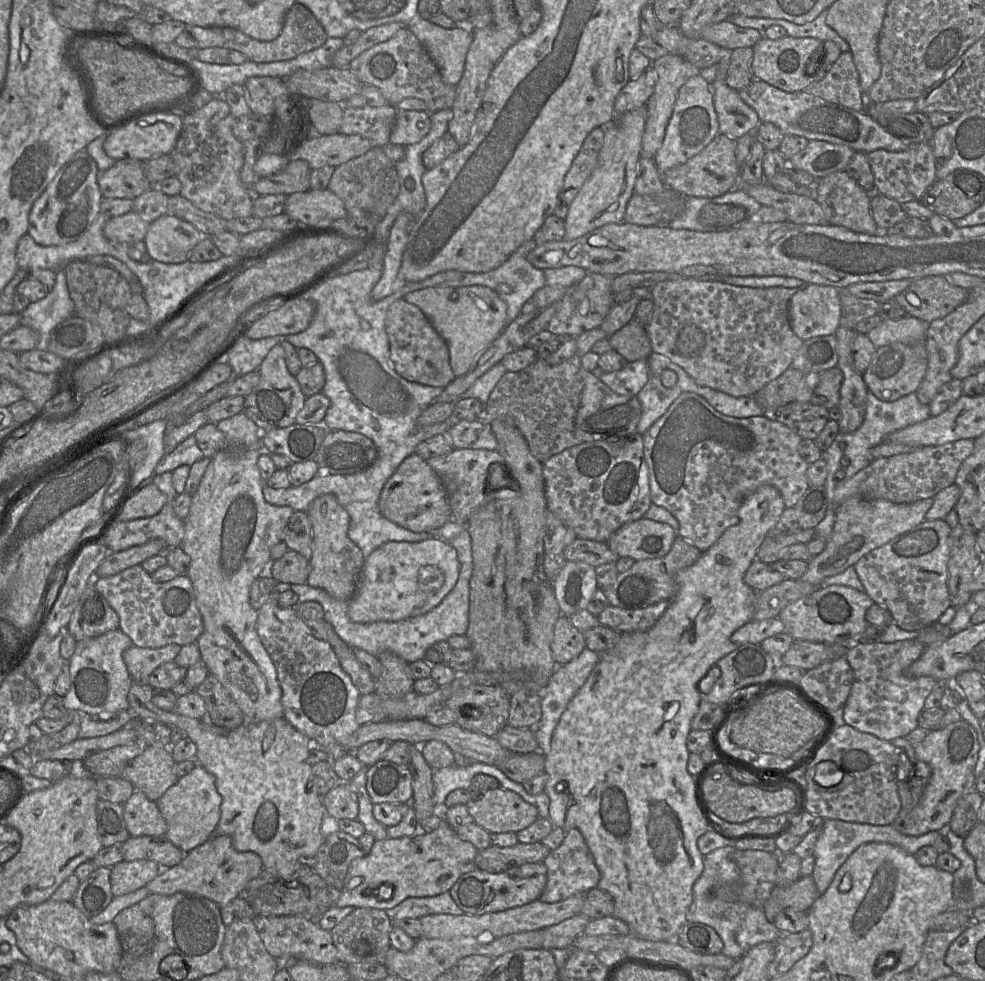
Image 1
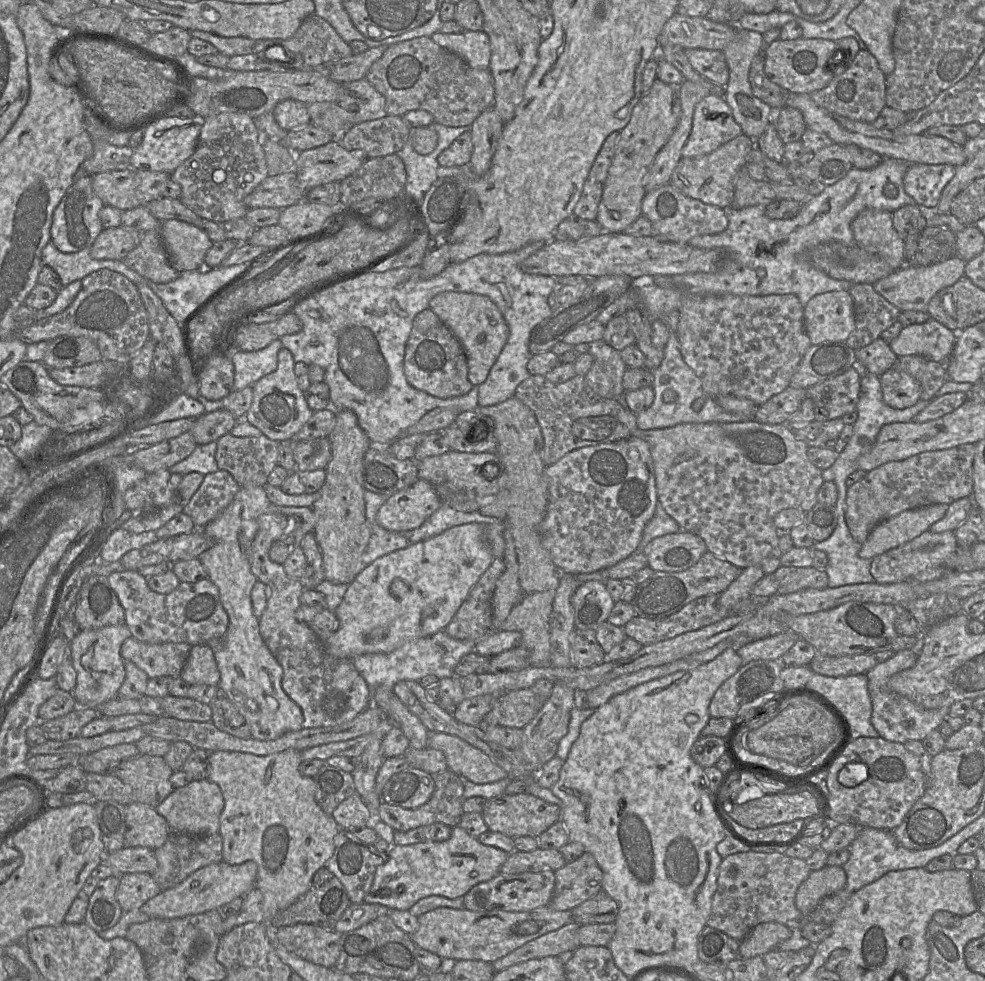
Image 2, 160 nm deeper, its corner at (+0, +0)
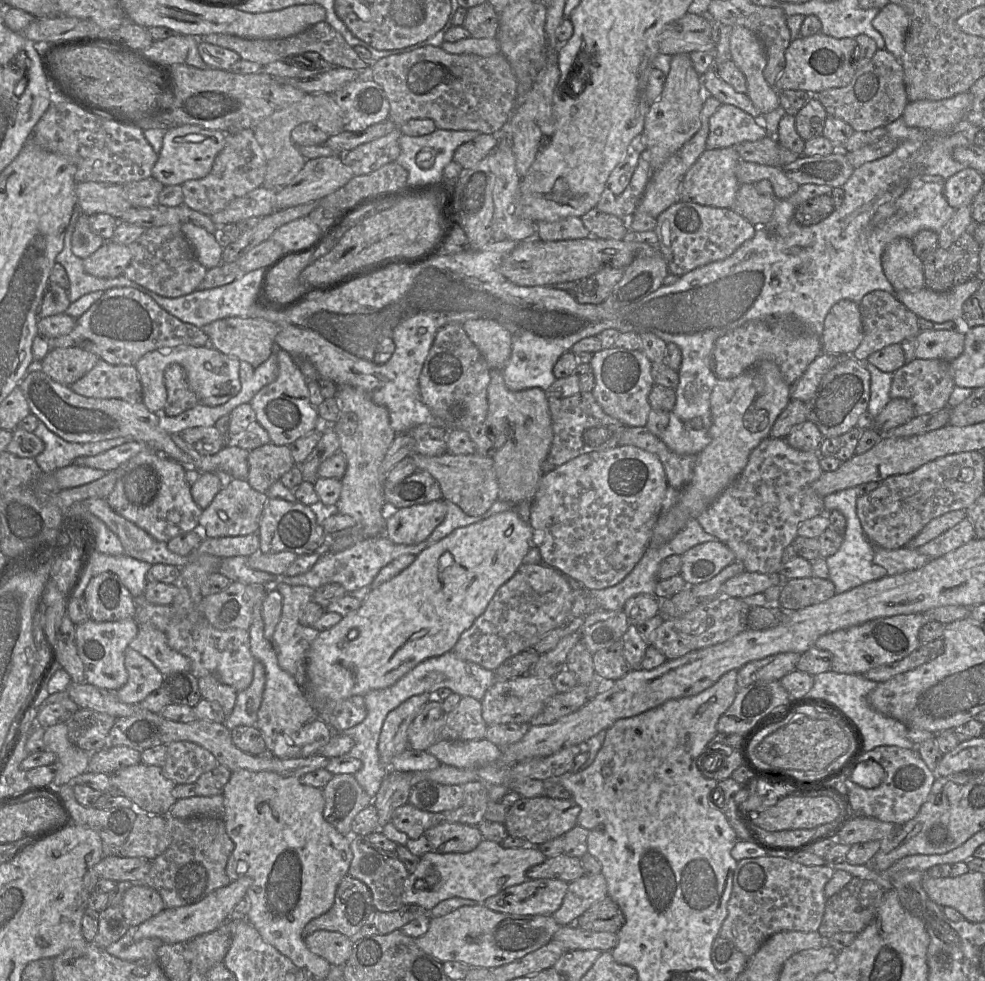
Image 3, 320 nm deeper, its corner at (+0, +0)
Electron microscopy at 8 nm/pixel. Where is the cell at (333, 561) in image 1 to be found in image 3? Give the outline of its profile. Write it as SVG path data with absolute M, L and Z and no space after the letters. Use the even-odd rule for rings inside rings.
M340 385L337 399L340 416L333 428L340 442L339 453L342 453L347 461L347 469L341 479L341 494L335 505L337 512L351 516L356 525L363 529L365 538L385 536L382 510L386 501L381 465L397 433L390 425L388 410L372 402L361 390L349 385Z

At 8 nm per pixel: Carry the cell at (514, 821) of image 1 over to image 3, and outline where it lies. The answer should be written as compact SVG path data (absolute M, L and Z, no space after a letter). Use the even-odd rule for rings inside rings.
M545 796L520 798L512 803L507 810L504 826L509 836L525 839L529 845L538 846L557 837L577 825L580 807L574 800L552 799Z

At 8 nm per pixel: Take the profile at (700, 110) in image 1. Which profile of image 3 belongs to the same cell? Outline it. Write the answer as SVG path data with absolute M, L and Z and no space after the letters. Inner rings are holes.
M720 104L717 107L709 117L708 126L706 150L736 147L743 142L756 141L767 136L759 119L729 104Z

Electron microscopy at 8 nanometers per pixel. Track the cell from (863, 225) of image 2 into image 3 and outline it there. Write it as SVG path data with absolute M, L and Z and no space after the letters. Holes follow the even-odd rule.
M898 238L885 248L882 268L896 291L915 291L925 287L923 265L910 240Z

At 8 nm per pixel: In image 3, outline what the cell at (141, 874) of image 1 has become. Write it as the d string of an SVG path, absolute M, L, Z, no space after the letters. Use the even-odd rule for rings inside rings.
M134 883L122 897L122 913L129 927L136 927L165 908L160 894L142 883Z

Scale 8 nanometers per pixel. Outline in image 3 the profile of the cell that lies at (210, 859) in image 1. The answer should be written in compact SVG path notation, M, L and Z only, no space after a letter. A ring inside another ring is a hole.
M243 876L236 881L231 881L227 886L216 889L197 903L176 908L164 908L159 914L140 925L131 927L132 936L138 941L146 938L159 938L165 943L178 943L188 942L200 935L212 932L229 919L229 913L245 896L250 885L251 878Z

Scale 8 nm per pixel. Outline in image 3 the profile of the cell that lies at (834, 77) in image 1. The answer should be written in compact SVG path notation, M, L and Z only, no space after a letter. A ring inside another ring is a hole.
M880 48L867 64L856 69L848 85L827 89L812 96L820 101L828 115L845 121L854 131L859 132L886 127L903 116L909 103L901 62L892 53Z

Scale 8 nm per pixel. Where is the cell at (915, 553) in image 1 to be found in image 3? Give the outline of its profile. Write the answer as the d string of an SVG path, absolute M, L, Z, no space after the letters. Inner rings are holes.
M873 546L873 551L875 564L883 567L889 576L919 569L931 560L916 548L910 547L889 550Z

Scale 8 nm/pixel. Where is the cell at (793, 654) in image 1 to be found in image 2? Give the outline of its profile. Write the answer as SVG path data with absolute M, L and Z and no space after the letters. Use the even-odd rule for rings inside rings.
M892 649L846 656L826 656L817 653L808 666L814 673L826 676L859 675L866 674L870 669L894 654Z

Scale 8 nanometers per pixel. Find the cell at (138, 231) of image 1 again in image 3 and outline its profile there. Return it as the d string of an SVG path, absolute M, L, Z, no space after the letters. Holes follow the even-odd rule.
M106 241L98 250L83 260L84 270L97 278L112 279L120 275L131 262L129 246Z

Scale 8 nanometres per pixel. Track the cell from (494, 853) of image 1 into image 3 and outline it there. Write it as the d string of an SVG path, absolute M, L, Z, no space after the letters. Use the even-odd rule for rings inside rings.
M565 854L547 858L526 872L528 879L561 879L567 883L582 877L584 874L585 870L580 859Z

